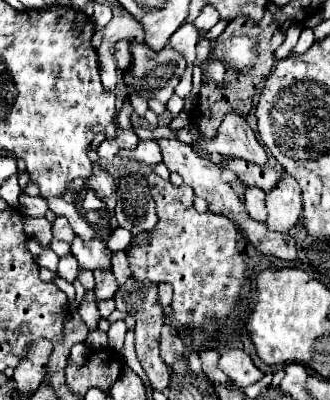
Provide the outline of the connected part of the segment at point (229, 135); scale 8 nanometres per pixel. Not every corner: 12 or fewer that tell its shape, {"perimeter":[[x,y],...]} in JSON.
{"perimeter":[[229,113],[215,137],[191,145],[203,158],[267,163],[245,117]]}

